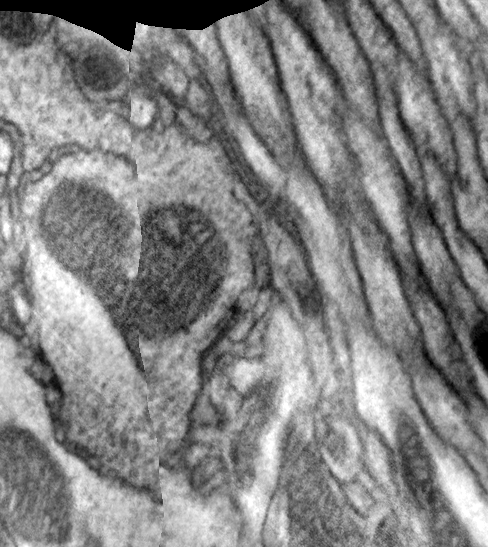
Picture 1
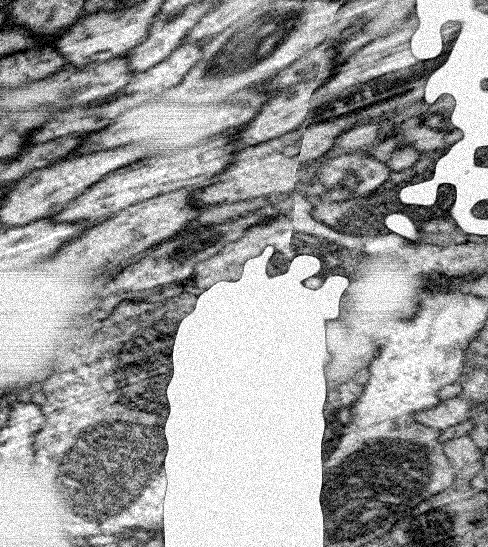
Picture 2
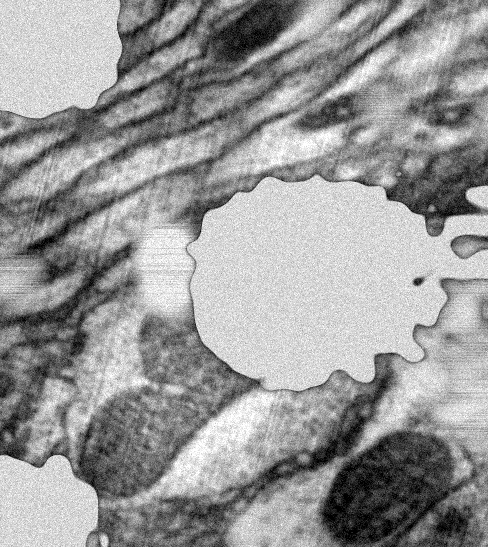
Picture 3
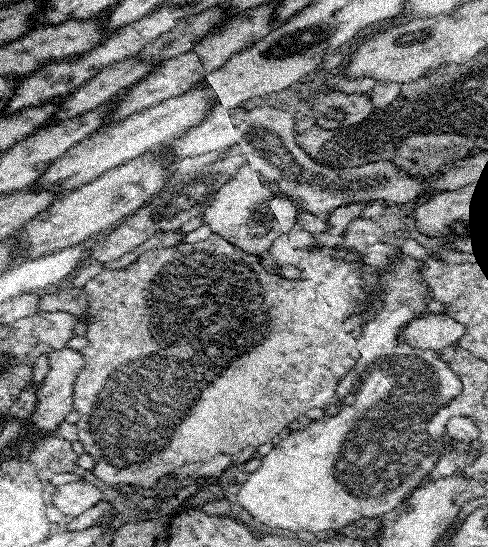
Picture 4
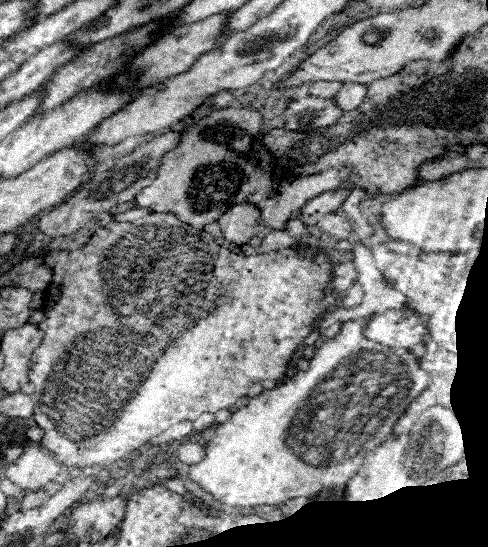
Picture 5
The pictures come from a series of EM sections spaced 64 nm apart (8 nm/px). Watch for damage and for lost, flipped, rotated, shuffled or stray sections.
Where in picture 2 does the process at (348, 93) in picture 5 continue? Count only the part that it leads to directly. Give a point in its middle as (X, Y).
(403, 161)

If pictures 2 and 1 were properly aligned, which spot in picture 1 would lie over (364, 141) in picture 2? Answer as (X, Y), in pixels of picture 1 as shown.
(371, 456)

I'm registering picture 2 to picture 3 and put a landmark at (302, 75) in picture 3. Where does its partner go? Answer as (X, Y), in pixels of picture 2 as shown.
(279, 104)

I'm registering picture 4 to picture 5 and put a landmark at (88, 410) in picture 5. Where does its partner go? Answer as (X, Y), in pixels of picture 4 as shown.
(133, 436)

